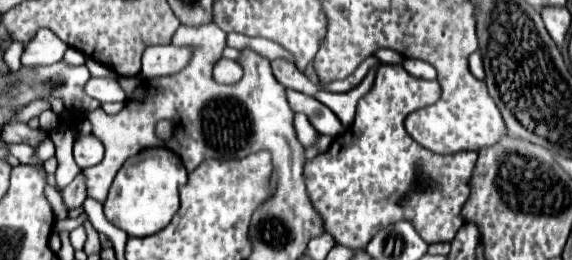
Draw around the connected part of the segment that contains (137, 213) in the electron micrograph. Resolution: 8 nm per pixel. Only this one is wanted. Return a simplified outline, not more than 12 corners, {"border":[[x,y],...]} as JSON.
{"border":[[145,148],[103,202],[129,236],[163,230],[187,182],[169,148]]}

